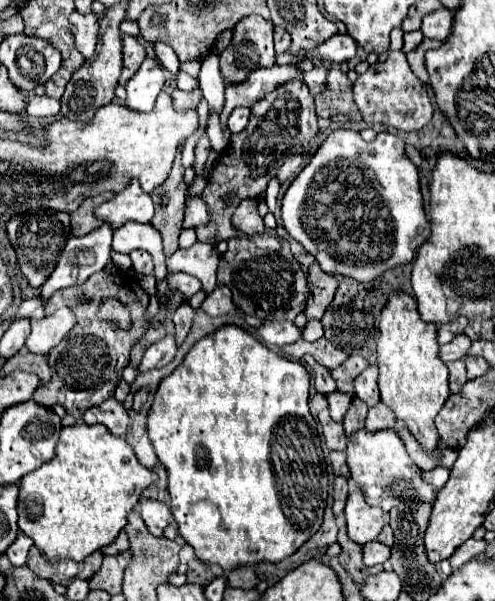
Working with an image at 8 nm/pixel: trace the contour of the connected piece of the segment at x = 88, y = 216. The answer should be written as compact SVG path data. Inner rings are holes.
M99 194L99 196L91 196L91 198L85 198L81 202L81 206L77 208L75 214L71 214L71 234L73 236L85 236L89 232L93 232L93 228L99 228L101 226L101 220L97 220L93 216L93 208L99 204L99 202L105 202L109 200L113 194Z

